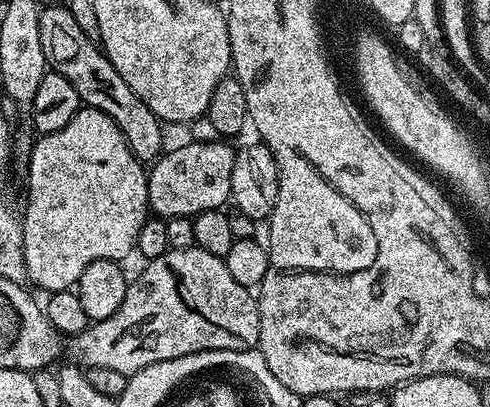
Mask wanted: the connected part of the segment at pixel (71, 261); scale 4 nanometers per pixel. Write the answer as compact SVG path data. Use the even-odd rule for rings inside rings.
M85 105L79 107L77 113L72 117L72 121L68 121L68 125L64 125L64 129L60 129L51 135L35 138L35 140L34 148L30 151L30 172L26 175L26 211L24 210L22 215L22 248L24 249L26 273L29 282L31 284L34 282L38 287L43 287L46 293L69 291L77 284L80 273L84 273L84 269L88 269L88 265L92 261L100 261L101 259L122 261L125 260L124 257L129 251L133 252L137 248L138 234L146 224L150 206L148 185L146 184L148 171L132 153L124 133L120 133L116 121L112 121L112 117L108 117L103 111L95 107Z

